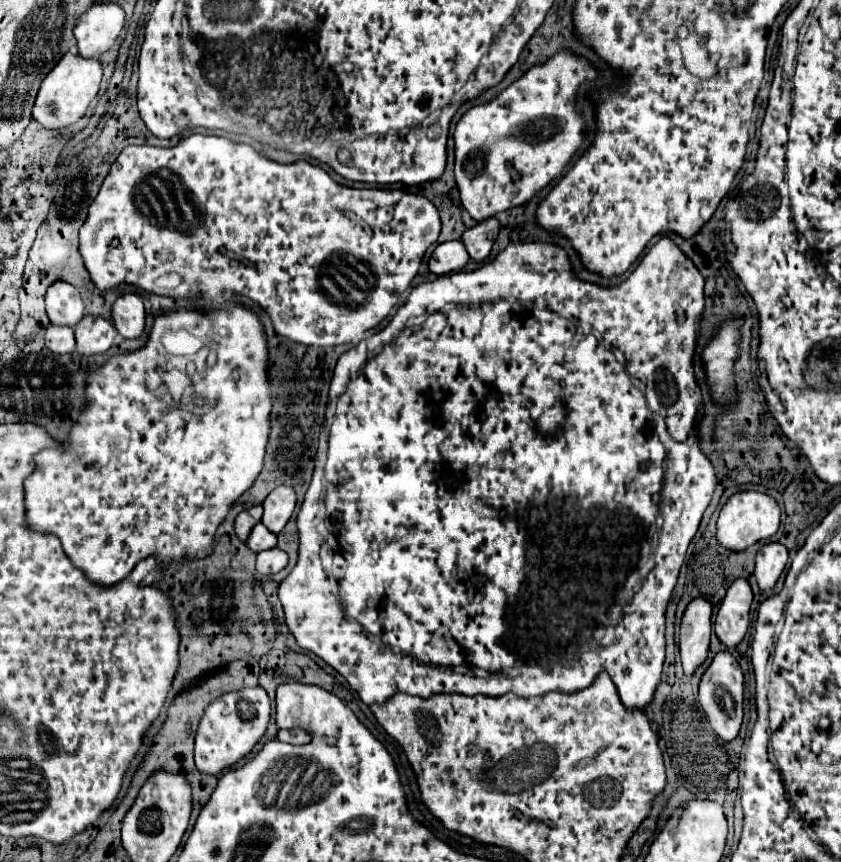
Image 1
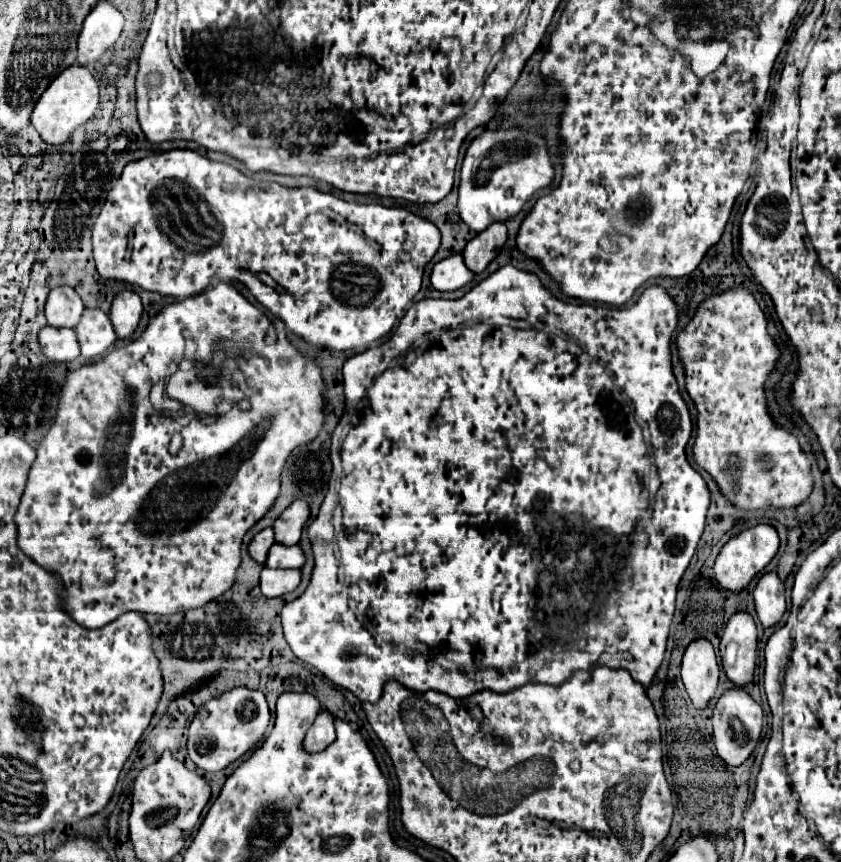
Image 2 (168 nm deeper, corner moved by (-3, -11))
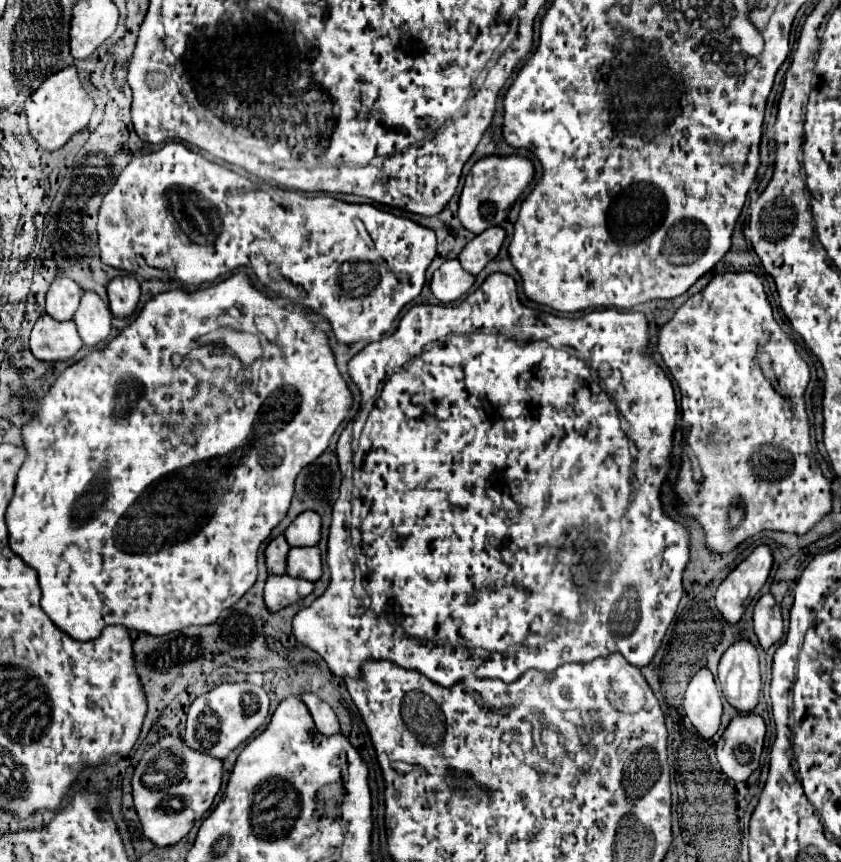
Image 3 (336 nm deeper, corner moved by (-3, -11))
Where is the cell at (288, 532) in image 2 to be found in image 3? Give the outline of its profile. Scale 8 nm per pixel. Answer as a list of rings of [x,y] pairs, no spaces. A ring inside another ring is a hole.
[[[302,512],[292,520],[284,536],[290,546],[314,546],[320,540],[320,516],[316,512]]]

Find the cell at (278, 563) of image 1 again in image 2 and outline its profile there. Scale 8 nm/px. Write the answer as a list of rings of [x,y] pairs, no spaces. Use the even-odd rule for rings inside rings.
[[[264,568],[260,576],[260,590],[266,598],[278,598],[292,592],[300,584],[300,570],[272,570]]]

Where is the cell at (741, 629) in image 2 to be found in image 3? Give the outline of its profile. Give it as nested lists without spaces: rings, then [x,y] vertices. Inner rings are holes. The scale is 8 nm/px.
[[[738,638],[720,658],[718,682],[726,700],[738,712],[750,712],[760,696],[760,668],[756,646]]]

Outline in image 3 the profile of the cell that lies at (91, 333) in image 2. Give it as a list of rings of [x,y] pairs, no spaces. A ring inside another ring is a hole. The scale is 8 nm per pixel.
[[[84,292],[80,308],[74,314],[78,334],[86,346],[94,348],[110,336],[112,314],[96,292]]]

